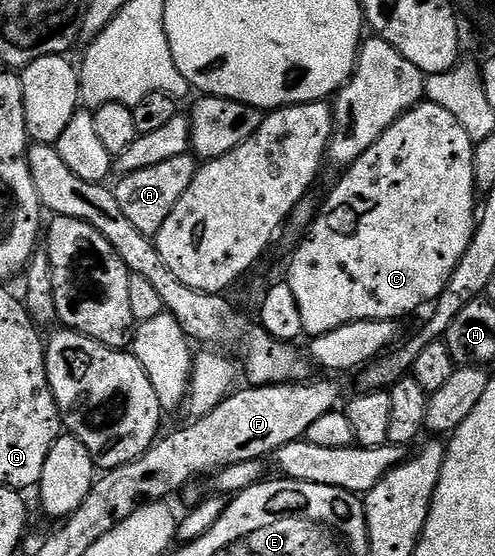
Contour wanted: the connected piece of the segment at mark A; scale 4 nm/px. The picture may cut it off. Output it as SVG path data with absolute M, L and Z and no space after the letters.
M187 153L183 156L175 156L171 160L163 160L163 164L154 164L151 168L143 168L139 172L124 175L120 179L121 183L115 186L120 210L127 216L127 220L131 220L131 224L135 224L135 228L139 228L141 234L156 239L159 228L163 228L163 220L167 220L175 204L179 204L179 196L183 196L183 192L191 188L191 180L195 180L198 169L198 159L192 153Z

